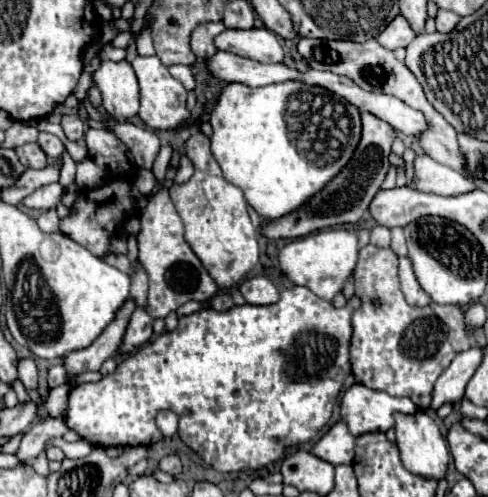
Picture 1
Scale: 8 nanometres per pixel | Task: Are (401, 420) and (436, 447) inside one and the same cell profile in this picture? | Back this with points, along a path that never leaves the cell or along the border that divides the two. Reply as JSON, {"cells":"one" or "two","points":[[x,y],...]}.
{"cells":"one","points":[[434,453]]}

